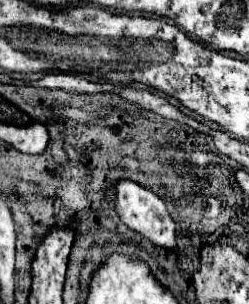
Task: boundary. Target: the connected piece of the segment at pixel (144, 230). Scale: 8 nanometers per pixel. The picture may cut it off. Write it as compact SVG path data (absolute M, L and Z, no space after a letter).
M121 180L117 184L117 210L129 228L153 244L169 250L175 248L175 222L165 204L151 190L133 180Z

